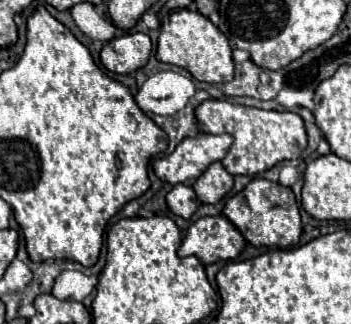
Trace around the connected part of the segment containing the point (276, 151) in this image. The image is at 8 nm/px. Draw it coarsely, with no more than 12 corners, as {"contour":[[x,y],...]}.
{"contour":[[209,98],[205,134],[231,134],[229,174],[263,174],[307,146],[301,116]]}

